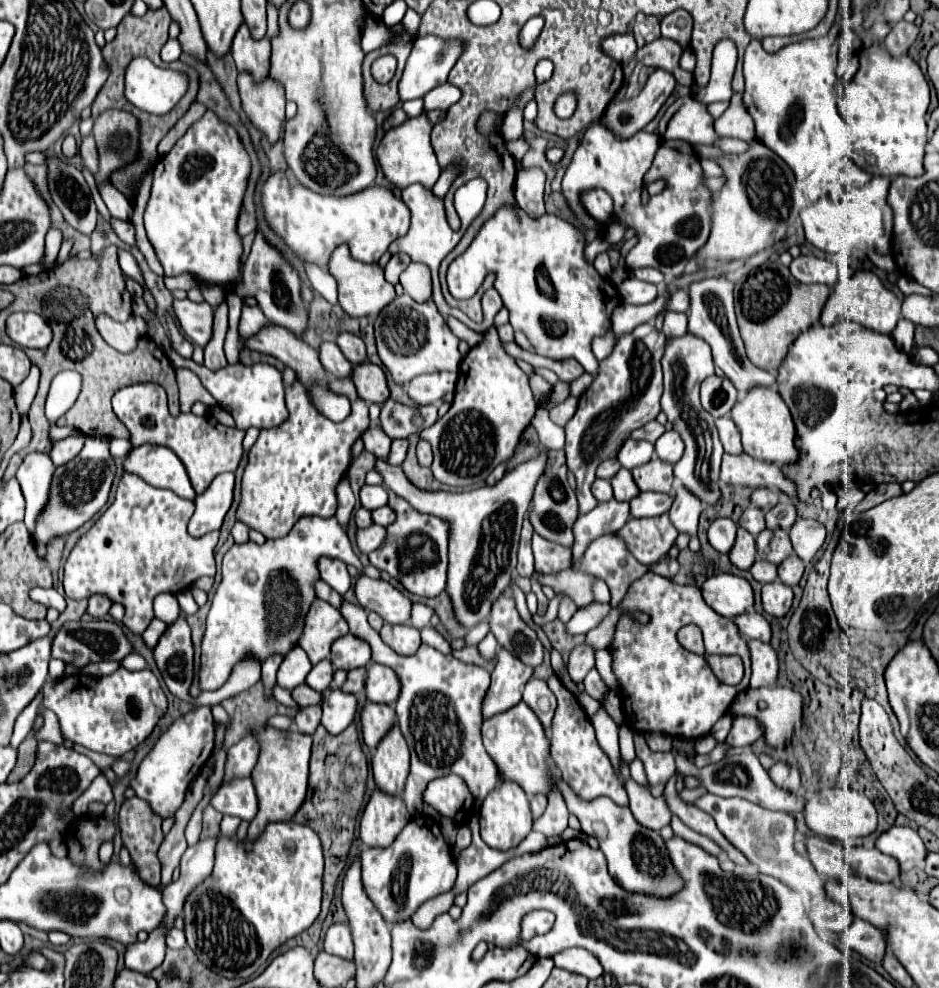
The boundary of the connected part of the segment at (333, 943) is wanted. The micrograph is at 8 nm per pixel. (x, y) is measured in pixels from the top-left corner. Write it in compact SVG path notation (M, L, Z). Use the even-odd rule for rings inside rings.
M336 923L328 929L326 939L324 939L324 951L342 959L352 961L354 955L354 947L352 947L352 933L348 931L346 925Z

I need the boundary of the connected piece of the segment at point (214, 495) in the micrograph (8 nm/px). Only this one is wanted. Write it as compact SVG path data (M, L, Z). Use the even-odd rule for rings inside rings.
M220 473L204 493L196 495L196 511L188 523L188 533L192 537L202 537L208 531L220 529L220 523L232 505L232 489L234 473Z

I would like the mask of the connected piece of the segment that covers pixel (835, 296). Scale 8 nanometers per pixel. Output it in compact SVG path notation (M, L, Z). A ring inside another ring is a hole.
M856 271L852 277L840 281L830 299L826 301L824 309L822 309L822 325L836 325L840 321L854 321L854 323L860 323L872 331L878 331L878 333L884 333L884 335L890 335L892 329L896 327L900 319L900 301L898 297L894 295L894 291L890 291L882 279L872 273L872 271Z

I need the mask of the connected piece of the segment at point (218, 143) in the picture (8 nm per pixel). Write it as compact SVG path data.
M206 111L204 117L196 121L184 133L184 137L178 139L172 151L156 161L152 173L150 199L144 211L144 225L148 231L148 239L154 245L156 255L164 267L164 275L170 277L170 275L190 271L200 281L212 285L228 285L240 279L242 243L240 243L240 235L236 233L236 221L238 221L248 175L250 175L250 159L236 131L224 125L212 111Z

